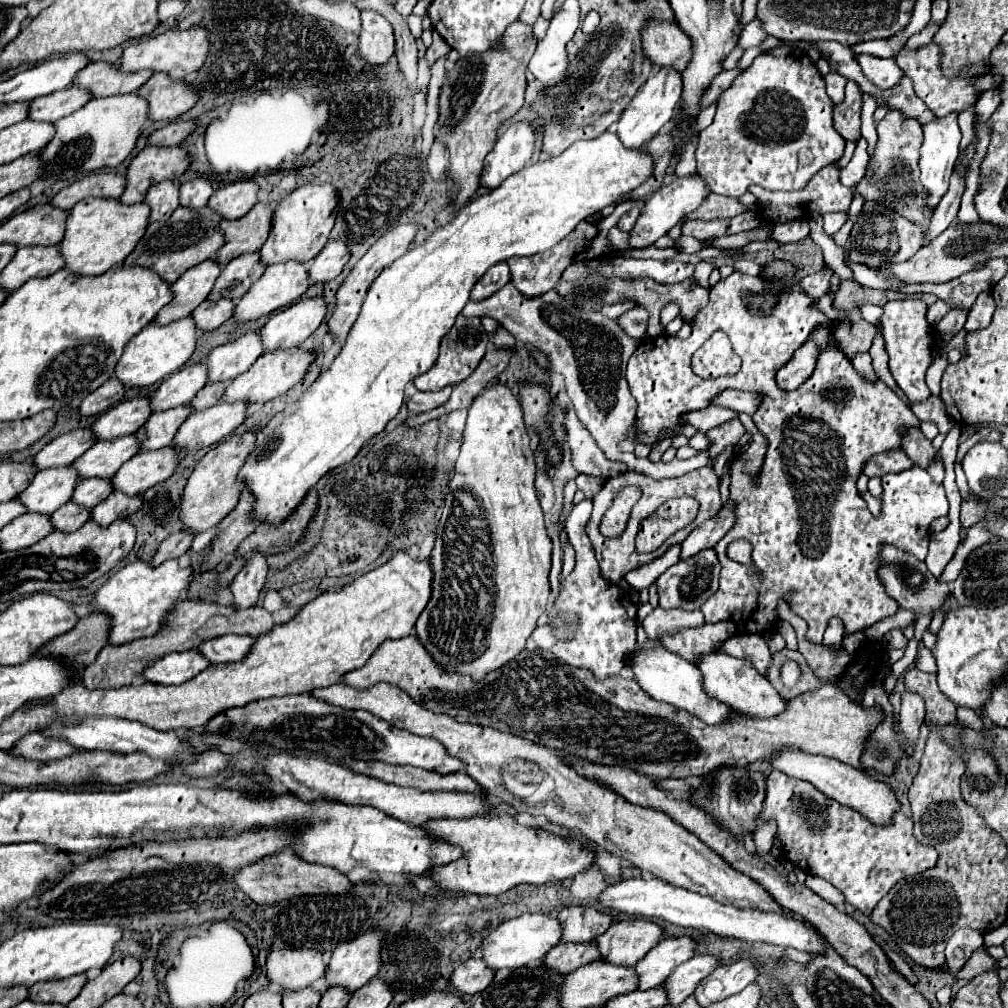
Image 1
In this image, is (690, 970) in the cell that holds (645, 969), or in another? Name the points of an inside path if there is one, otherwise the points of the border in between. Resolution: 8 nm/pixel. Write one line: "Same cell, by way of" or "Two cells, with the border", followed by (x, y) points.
Two cells, with the border (661, 986), (677, 965), (688, 961), (694, 956)

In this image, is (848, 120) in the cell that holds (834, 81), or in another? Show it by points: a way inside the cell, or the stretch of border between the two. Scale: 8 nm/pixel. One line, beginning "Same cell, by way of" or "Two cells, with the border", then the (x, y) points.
Two cells, with the border (834, 104), (840, 103), (844, 99), (845, 87), (847, 86), (848, 80)

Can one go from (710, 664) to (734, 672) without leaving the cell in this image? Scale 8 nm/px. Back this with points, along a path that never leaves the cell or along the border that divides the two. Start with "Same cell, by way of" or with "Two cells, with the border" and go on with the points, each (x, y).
Same cell, by way of (722, 664)

